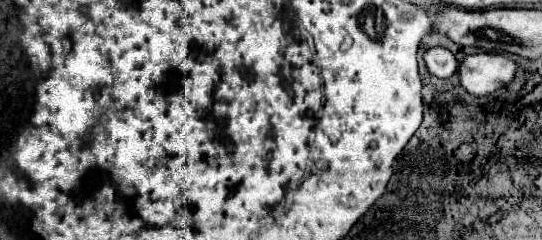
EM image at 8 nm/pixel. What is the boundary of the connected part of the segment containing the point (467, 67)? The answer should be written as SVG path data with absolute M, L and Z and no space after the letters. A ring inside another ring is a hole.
M501 53L467 55L459 65L461 85L473 95L489 95L511 83L517 73L517 63Z

